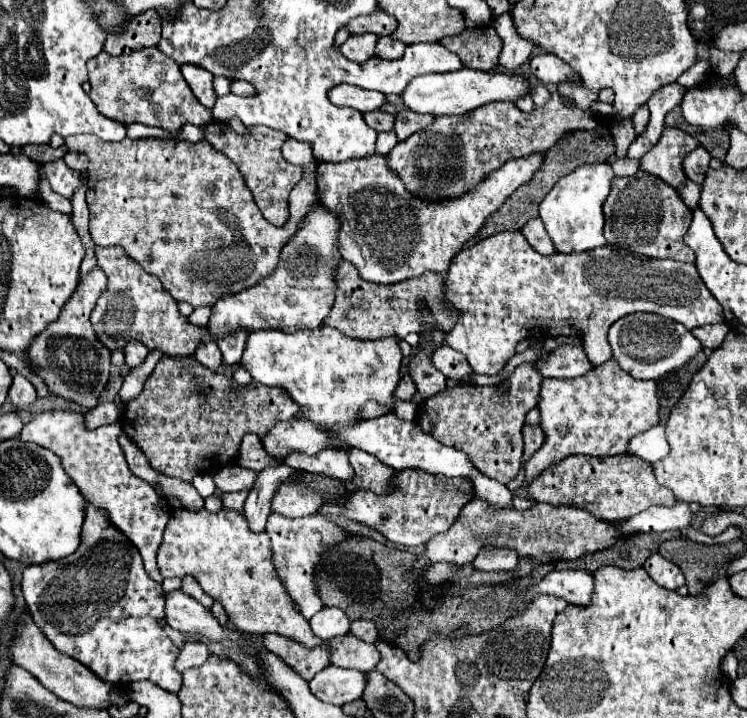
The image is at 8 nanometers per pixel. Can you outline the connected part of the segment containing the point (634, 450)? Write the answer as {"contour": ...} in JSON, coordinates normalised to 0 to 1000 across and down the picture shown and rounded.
{"contour":[[[880,591],[869,599],[863,599],[861,604],[853,604],[853,610],[847,610],[839,621],[842,632],[850,632],[866,643],[880,643],[885,641],[890,632],[896,632],[896,618],[890,613],[890,602],[888,593]]]}

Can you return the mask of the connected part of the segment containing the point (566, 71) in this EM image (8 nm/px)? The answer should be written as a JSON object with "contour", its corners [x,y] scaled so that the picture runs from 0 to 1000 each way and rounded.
{"contour":[[[719,75],[711,81],[711,100],[727,117],[754,117],[754,114],[775,114],[775,106],[756,89],[751,81],[740,75]]]}

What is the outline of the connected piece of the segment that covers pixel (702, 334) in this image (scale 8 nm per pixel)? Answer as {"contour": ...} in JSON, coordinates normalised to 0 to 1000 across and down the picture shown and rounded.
{"contour":[[[963,448],[963,451],[949,451],[949,454],[936,454],[936,457],[928,457],[925,460],[930,471],[936,471],[936,476],[949,485],[949,487],[957,487],[960,482],[965,482],[965,476],[971,474],[973,462],[976,462],[976,454],[971,448]]]}

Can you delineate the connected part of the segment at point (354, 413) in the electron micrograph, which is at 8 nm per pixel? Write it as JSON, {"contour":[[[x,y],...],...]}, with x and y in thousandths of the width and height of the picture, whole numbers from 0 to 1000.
{"contour":[[[430,454],[424,460],[398,460],[398,462],[379,462],[379,460],[344,460],[333,465],[331,482],[323,499],[323,510],[333,515],[341,532],[355,538],[376,538],[382,546],[403,565],[403,582],[419,582],[419,588],[432,588],[432,593],[440,593],[446,588],[473,588],[473,582],[481,579],[481,568],[502,557],[507,563],[529,563],[526,574],[534,582],[553,585],[556,582],[556,563],[553,560],[537,560],[526,554],[526,546],[534,535],[534,513],[537,513],[537,471],[518,468],[507,474],[475,474],[465,471],[454,460],[446,460],[440,454]]]}

